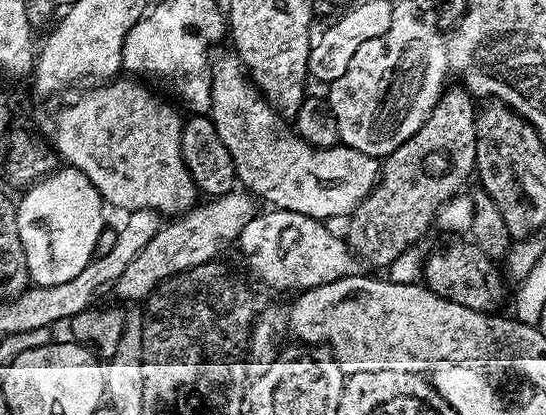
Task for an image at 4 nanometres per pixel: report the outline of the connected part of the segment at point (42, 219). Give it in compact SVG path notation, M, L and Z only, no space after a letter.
M55 169L35 181L23 193L27 194L16 202L16 228L24 248L24 260L28 264L31 283L36 286L64 284L80 276L90 259L95 257L98 238L104 229L104 203L97 188L84 172L65 169Z

